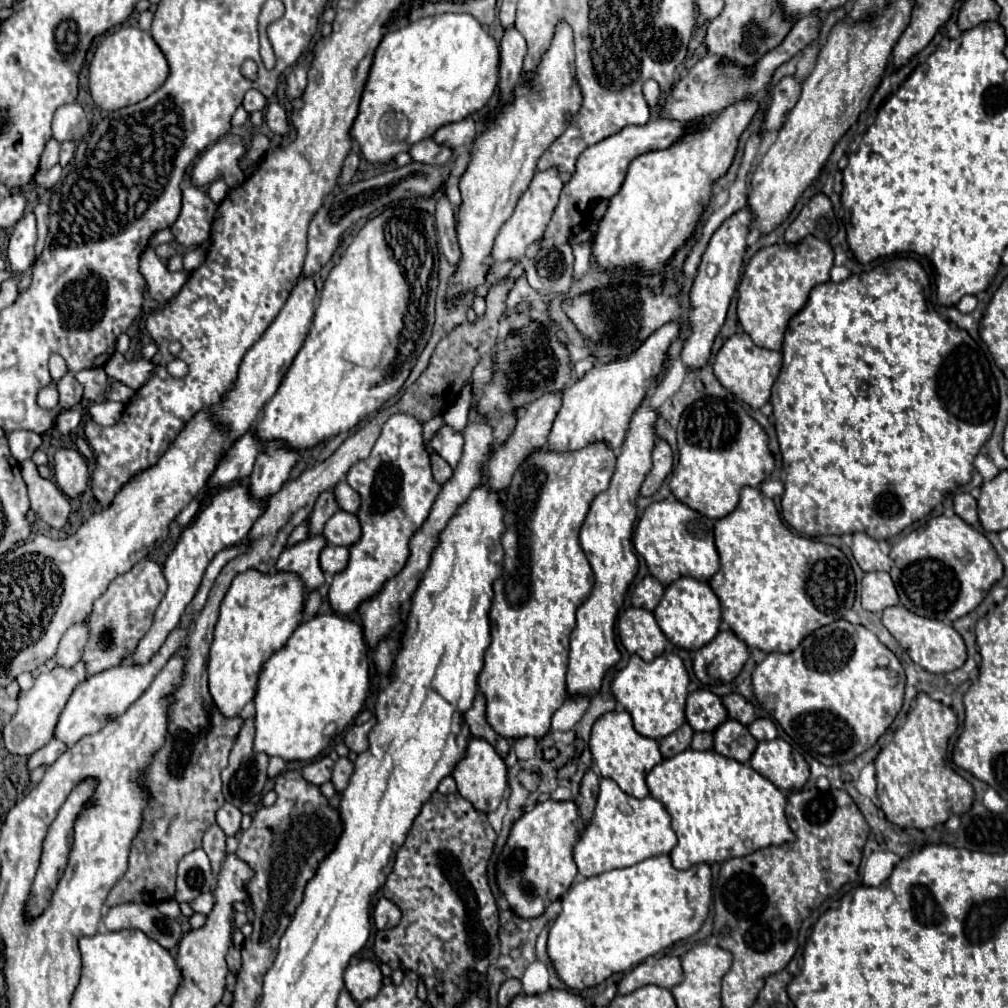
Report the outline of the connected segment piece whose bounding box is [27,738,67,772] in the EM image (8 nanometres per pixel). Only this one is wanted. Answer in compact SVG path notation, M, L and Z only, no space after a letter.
M53 738L47 746L43 746L41 750L33 752L33 754L27 758L27 770L33 772L33 770L39 768L39 766L49 766L49 764L53 764L65 750L67 750L67 746L65 746L63 742L59 742L59 740Z

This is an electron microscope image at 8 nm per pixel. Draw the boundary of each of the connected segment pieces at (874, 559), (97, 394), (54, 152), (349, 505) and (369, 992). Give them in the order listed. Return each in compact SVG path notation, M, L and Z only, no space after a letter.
M853 534L851 552L863 572L875 572L875 570L889 572L893 566L893 560L881 552L877 540L869 538L867 534Z
M103 368L79 372L79 382L83 384L83 390L85 390L83 396L85 396L89 402L97 402L97 404L105 404L105 402L107 402L105 388L107 388L107 384L109 384L109 378L107 378L107 374L105 374Z
M49 140L45 150L43 150L43 156L41 156L41 168L51 168L57 162L59 162L59 142Z
M341 480L341 482L335 484L333 494L335 494L335 500L337 500L337 504L339 504L341 510L351 512L351 514L357 512L357 508L359 508L359 494L345 480Z
M359 960L359 962L353 962L351 966L347 966L343 980L345 980L345 988L349 990L351 998L357 1004L361 1004L379 994L383 976L375 962Z

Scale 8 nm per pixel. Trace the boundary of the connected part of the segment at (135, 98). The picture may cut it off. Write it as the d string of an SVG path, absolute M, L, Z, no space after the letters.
M121 26L103 36L89 64L89 90L95 104L107 112L137 104L153 94L167 78L169 66L153 42L149 32L143 32L135 26Z

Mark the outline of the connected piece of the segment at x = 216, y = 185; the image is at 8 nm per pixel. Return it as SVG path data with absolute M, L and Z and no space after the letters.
M221 178L215 180L210 184L208 188L208 194L210 198L216 203L219 204L225 199L229 191L229 187L225 181Z

